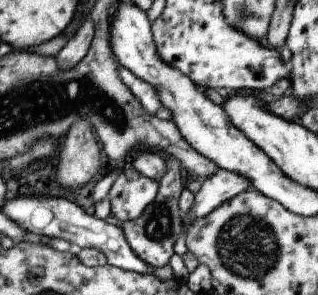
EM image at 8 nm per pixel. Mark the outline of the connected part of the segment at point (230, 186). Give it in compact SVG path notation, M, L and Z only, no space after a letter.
M219 169L213 176L202 180L199 192L194 194L195 202L191 210L185 214L185 224L192 224L203 216L207 216L211 210L215 210L221 203L253 188L251 180L247 176L235 174L225 169Z

